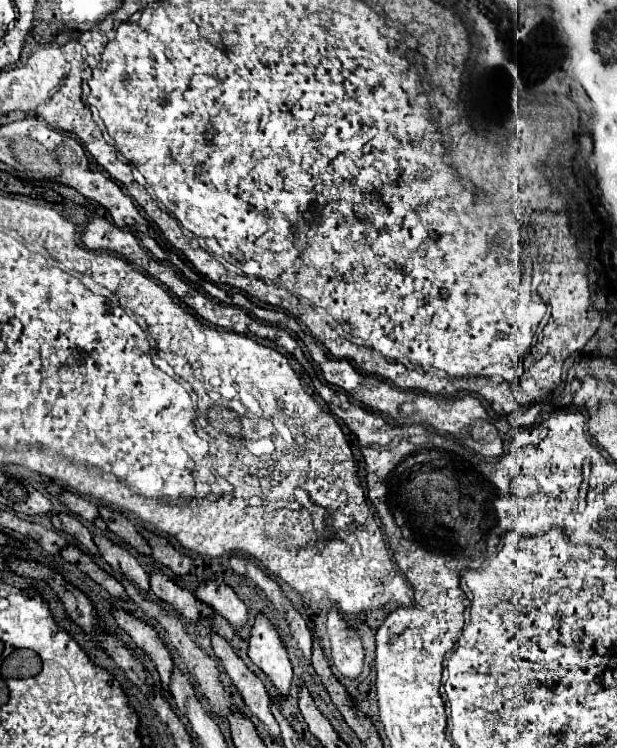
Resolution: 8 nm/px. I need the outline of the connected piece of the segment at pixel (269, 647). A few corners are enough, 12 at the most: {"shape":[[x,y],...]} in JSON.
{"shape":[[264,614],[250,630],[248,656],[288,694],[292,666]]}

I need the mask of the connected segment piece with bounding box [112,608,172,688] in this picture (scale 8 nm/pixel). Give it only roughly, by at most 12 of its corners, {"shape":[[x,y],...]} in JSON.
{"shape":[[112,608],[118,626],[152,658],[168,688],[172,658],[158,632],[134,614]]}

